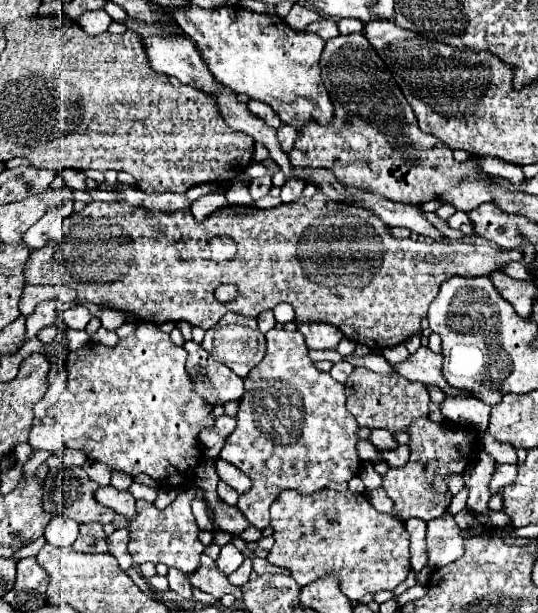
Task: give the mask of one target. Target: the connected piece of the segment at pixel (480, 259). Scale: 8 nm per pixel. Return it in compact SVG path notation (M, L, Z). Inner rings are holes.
M322 192L312 198L300 196L298 200L306 202L280 204L270 210L254 206L224 206L202 222L198 222L190 210L152 212L124 202L90 202L82 212L74 212L66 218L68 226L62 242L48 240L44 248L30 252L24 278L26 284L64 284L74 288L80 300L132 314L138 322L146 320L162 324L186 320L204 330L218 324L226 312L256 318L260 312L272 310L276 304L288 302L296 310L296 324L328 322L358 344L368 348L390 348L420 332L420 322L426 318L428 306L436 298L444 280L452 276L488 276L498 270L500 264L522 258L522 248L506 250L492 242L396 240L388 226L364 208L332 208L334 202ZM216 236L228 236L236 242L238 252L232 260L214 262L206 258L206 248ZM220 284L238 286L238 298L228 306L214 298L214 290Z

